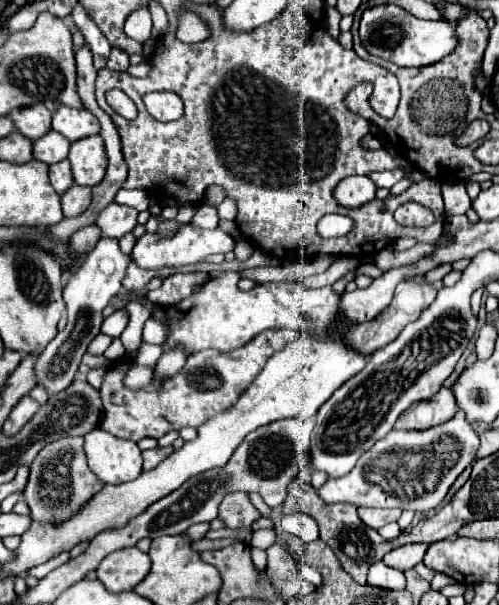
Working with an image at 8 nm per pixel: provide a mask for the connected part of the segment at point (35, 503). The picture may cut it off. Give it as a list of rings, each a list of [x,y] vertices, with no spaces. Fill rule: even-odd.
[[[66,436],[44,446],[34,458],[24,498],[32,510],[32,518],[38,518],[38,522],[62,522],[62,518],[70,518],[70,514],[74,514],[74,510],[78,510],[86,498],[92,498],[104,486],[102,482],[96,482],[94,474],[90,472],[82,446],[84,438]]]

